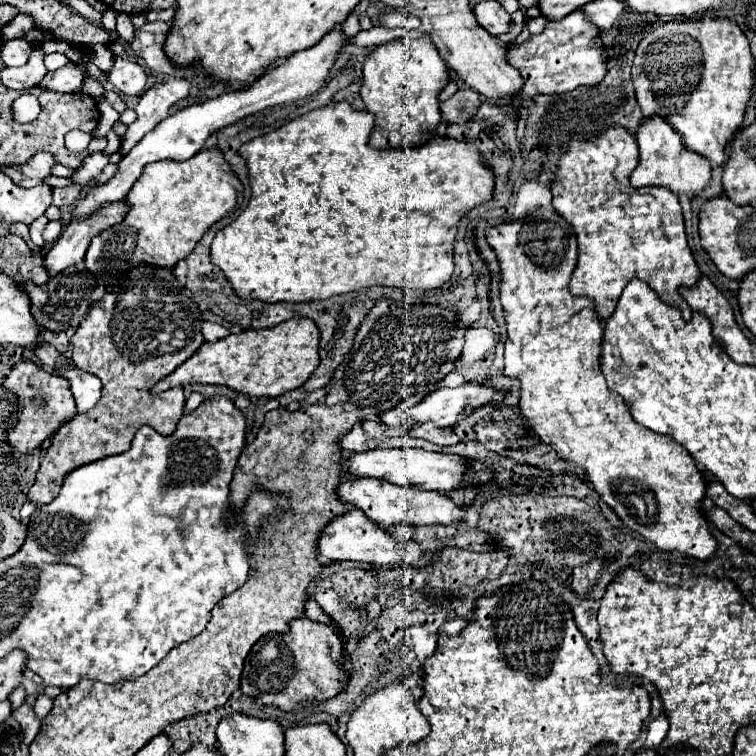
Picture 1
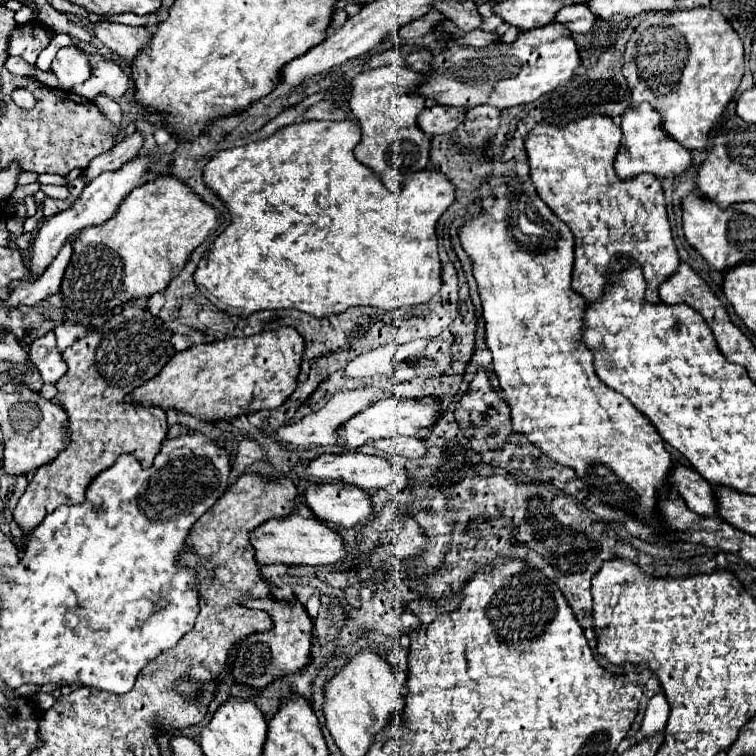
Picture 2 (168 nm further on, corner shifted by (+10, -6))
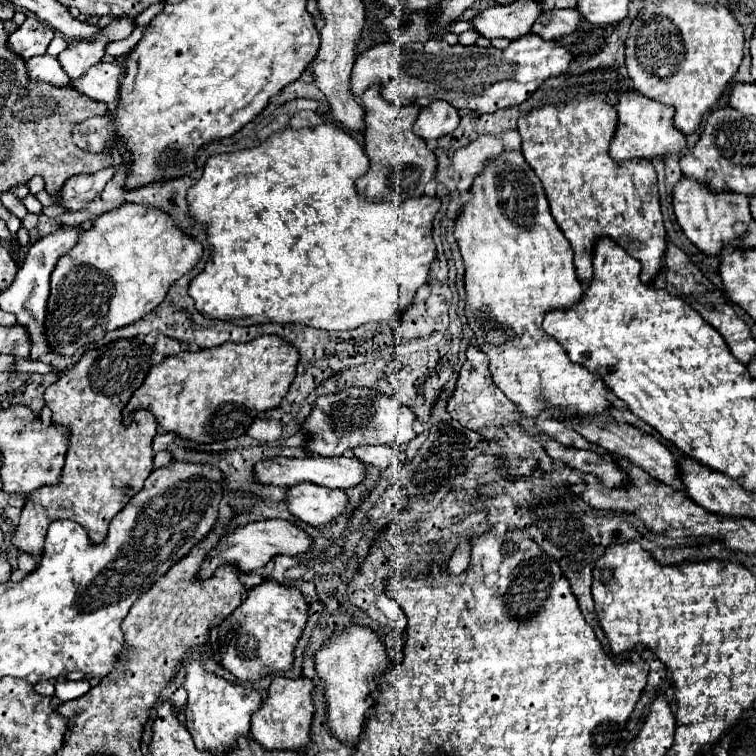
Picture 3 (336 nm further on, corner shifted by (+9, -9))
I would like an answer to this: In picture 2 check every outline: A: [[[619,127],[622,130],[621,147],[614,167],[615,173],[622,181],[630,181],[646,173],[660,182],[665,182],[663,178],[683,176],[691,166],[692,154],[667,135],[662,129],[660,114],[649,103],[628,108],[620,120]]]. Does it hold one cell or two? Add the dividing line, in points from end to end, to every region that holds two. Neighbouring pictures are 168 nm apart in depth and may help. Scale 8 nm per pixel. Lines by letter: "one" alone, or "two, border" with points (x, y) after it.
A: one

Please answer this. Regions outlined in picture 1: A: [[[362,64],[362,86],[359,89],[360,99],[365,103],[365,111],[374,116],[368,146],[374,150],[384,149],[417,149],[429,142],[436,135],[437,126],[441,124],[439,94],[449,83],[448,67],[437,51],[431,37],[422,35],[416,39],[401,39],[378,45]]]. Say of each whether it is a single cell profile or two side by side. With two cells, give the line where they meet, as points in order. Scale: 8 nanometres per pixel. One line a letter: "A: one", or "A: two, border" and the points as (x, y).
A: one

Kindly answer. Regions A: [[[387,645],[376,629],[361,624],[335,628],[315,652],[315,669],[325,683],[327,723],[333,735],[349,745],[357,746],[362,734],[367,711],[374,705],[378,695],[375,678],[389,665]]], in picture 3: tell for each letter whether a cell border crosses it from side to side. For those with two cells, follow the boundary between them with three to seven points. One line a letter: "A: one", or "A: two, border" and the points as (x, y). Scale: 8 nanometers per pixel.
A: one

